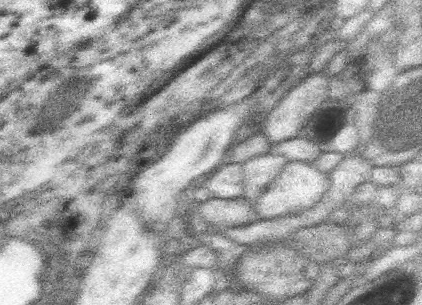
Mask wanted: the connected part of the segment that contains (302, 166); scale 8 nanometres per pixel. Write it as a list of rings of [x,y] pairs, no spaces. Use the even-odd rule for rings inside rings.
[[[288,162],[280,176],[272,182],[272,186],[260,196],[256,204],[256,212],[260,220],[270,220],[286,214],[298,214],[302,210],[312,208],[316,202],[322,200],[326,190],[330,188],[330,174],[324,174],[318,170],[316,162]]]

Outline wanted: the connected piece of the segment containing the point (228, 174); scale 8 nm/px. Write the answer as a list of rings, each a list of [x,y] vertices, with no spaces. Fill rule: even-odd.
[[[238,164],[220,168],[206,184],[214,198],[242,198],[244,196],[244,170]]]

